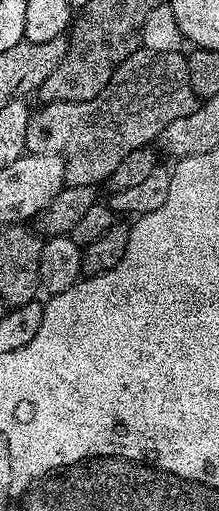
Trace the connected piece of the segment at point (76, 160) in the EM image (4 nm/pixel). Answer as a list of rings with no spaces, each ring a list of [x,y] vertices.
[[[138,49],[122,62],[125,68],[125,80],[116,80],[113,76],[109,87],[101,95],[87,102],[63,102],[56,100],[50,104],[42,103],[41,109],[34,111],[29,118],[25,147],[35,154],[55,154],[65,159],[67,165],[65,179],[75,186],[97,186],[108,181],[111,170],[131,154],[131,150],[152,145],[175,118],[187,118],[197,109],[199,97],[191,90],[189,61],[181,52],[155,52]]]

